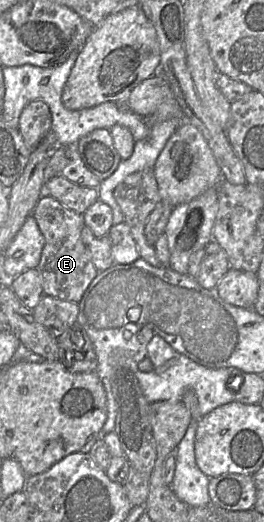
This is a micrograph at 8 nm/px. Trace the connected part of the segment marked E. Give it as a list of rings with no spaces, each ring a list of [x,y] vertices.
[[[43,194],[32,215],[44,237],[44,246],[36,267],[41,275],[43,295],[78,303],[99,272],[81,239],[81,232],[85,226],[82,214],[66,208],[53,197]]]

